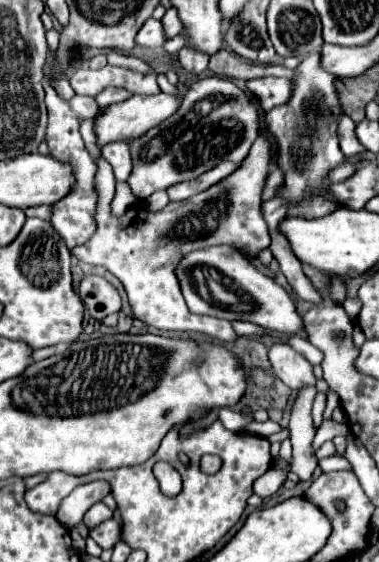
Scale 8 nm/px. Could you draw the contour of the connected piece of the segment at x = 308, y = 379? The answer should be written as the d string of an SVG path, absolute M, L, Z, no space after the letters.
M279 342L269 350L269 362L277 374L277 378L293 388L295 392L301 390L301 386L315 386L313 366L293 348Z

